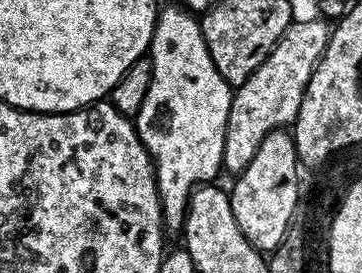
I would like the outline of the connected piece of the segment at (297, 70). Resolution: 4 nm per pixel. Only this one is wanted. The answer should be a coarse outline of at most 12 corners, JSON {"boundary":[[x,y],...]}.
{"boundary":[[290,24],[236,85],[223,168],[243,171],[297,119],[331,31]]}

